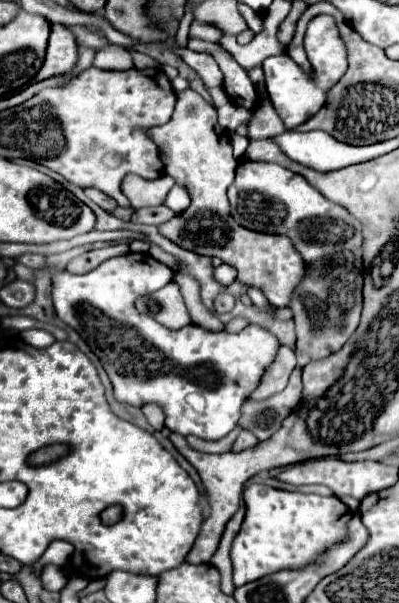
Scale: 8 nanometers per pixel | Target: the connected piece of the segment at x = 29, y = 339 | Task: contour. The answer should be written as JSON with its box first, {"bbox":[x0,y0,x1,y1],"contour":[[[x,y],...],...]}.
{"bbox":[19,329,55,349],"contour":[[[39,329],[30,330],[26,333],[21,332],[19,336],[23,342],[38,349],[46,348],[55,342],[55,339],[48,339],[48,333],[43,333]]]}

